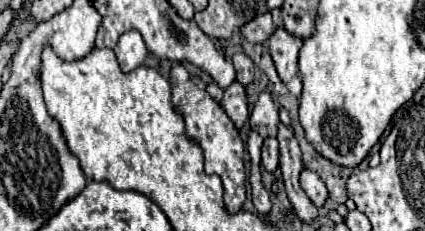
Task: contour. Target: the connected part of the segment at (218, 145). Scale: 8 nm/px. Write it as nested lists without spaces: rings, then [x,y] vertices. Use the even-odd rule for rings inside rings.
[[[176,63],[169,72],[169,84],[171,84],[171,102],[177,114],[183,116],[185,120],[185,132],[191,140],[195,140],[201,150],[203,150],[203,164],[207,174],[215,174],[223,182],[223,208],[231,214],[239,212],[245,202],[245,184],[247,184],[247,174],[243,166],[243,154],[245,154],[245,144],[239,136],[239,130],[233,126],[233,122],[227,118],[225,110],[215,102],[209,92],[207,84],[191,76],[181,63]]]

